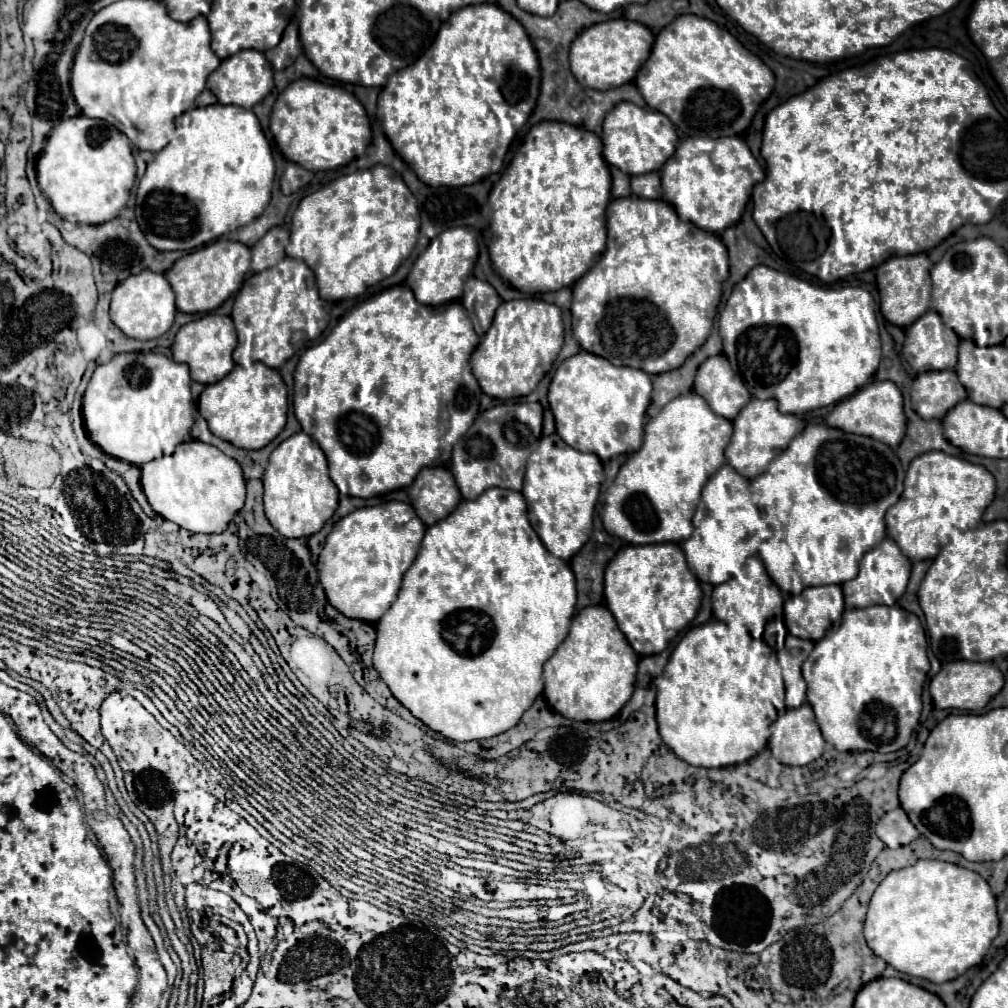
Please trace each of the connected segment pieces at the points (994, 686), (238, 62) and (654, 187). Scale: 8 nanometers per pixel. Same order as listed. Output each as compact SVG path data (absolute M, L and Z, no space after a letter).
M956 660L942 666L942 670L930 682L930 694L936 708L956 708L956 710L982 710L1004 686L1002 672L990 662L968 662Z
M242 50L220 62L220 66L208 76L206 88L214 92L220 104L236 104L242 108L252 108L272 90L272 66L258 50Z
M648 172L640 176L632 176L632 192L640 198L660 198L660 174Z

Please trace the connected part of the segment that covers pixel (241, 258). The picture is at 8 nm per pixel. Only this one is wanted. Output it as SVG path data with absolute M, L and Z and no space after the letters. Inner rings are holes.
M222 238L174 262L174 266L166 272L166 280L170 282L176 294L176 308L180 312L204 314L216 310L224 300L228 300L234 292L238 292L248 270L250 270L250 248L240 242Z

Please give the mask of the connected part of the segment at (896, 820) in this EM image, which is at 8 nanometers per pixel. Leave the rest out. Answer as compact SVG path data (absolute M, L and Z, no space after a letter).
M896 808L896 810L886 812L880 818L880 822L876 824L876 836L888 848L900 848L900 846L910 844L912 840L920 838L920 832L908 820L908 814L902 808Z

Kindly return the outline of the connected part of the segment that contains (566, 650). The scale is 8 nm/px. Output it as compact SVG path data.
M586 606L570 626L566 640L544 664L544 698L562 716L578 722L614 718L634 692L638 654L620 632L606 606Z

